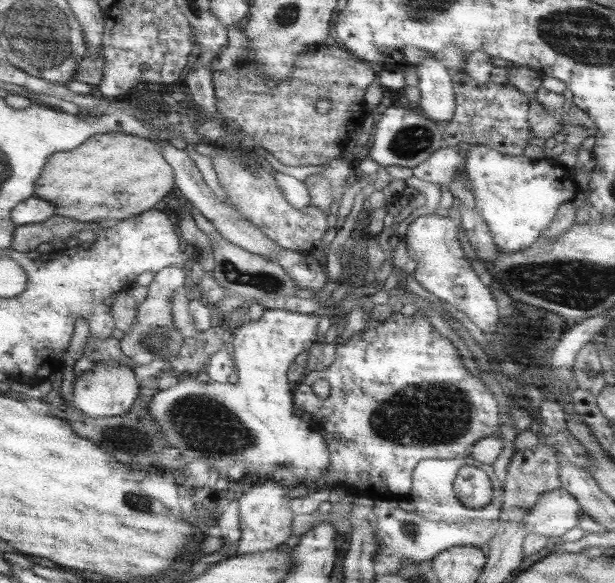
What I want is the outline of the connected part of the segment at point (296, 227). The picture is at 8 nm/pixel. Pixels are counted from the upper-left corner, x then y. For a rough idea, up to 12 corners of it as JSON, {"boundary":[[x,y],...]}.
{"boundary":[[211,158],[238,212],[280,249],[322,255],[325,212],[295,209],[269,173]]}

